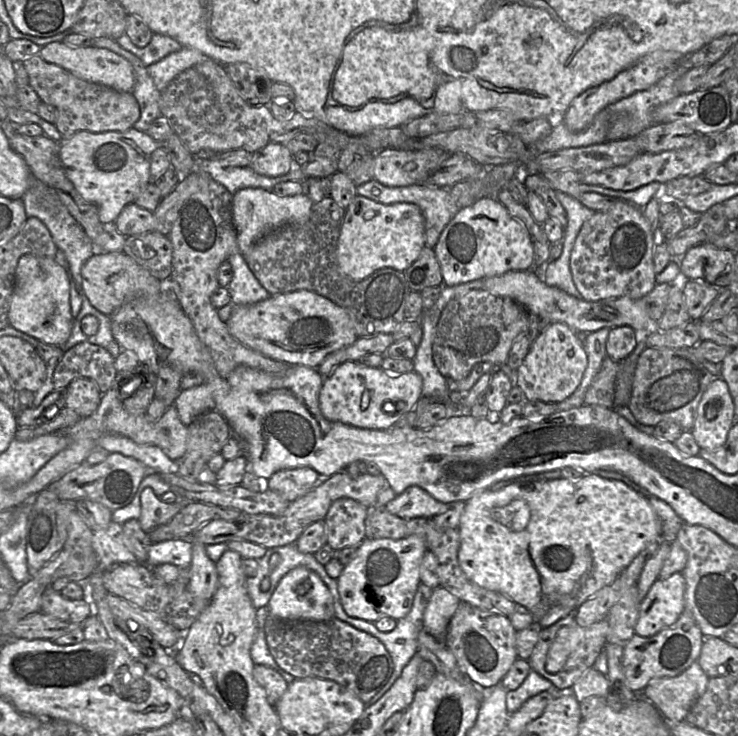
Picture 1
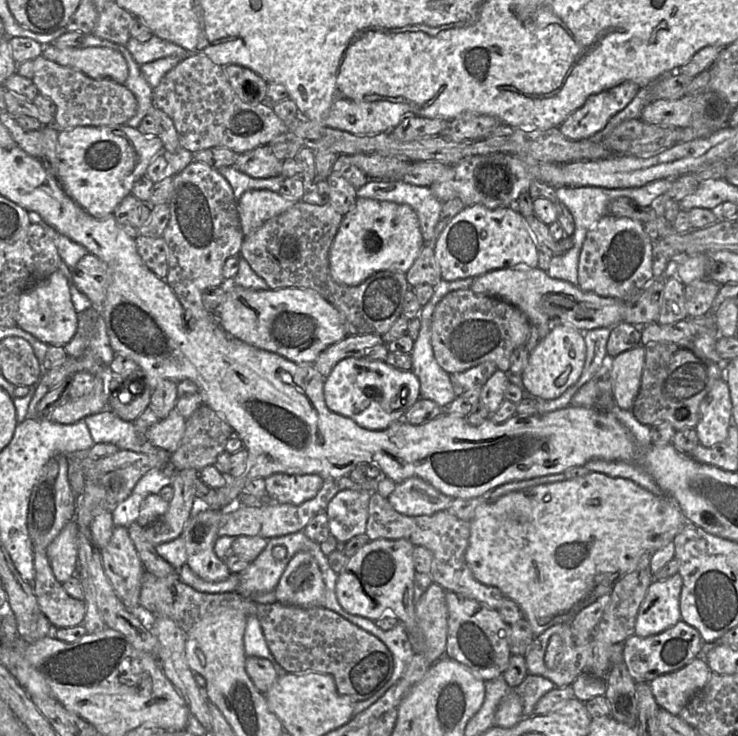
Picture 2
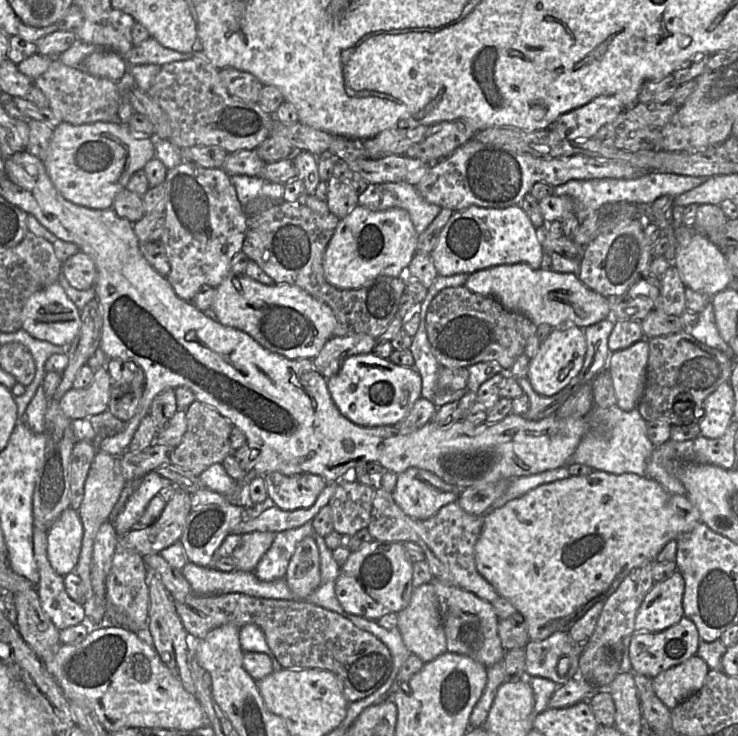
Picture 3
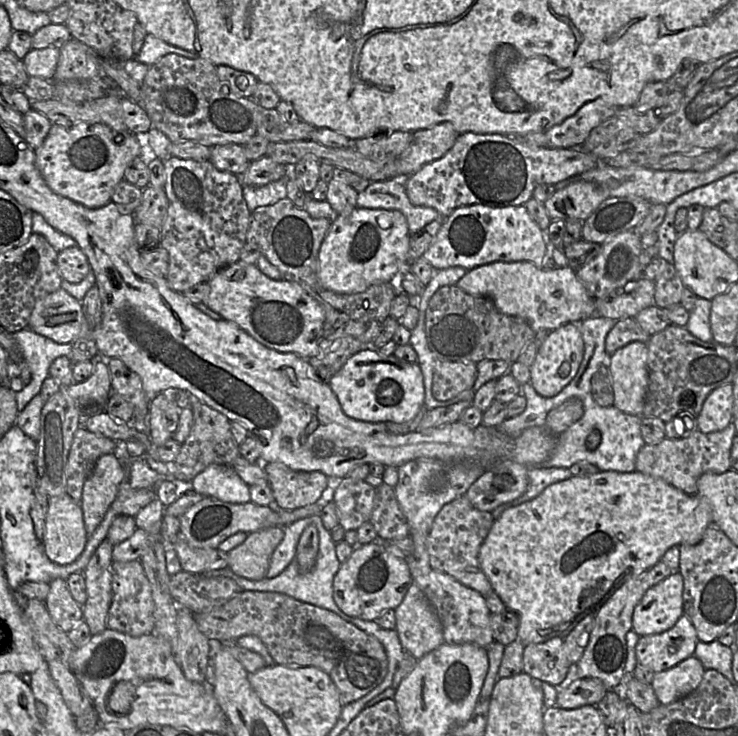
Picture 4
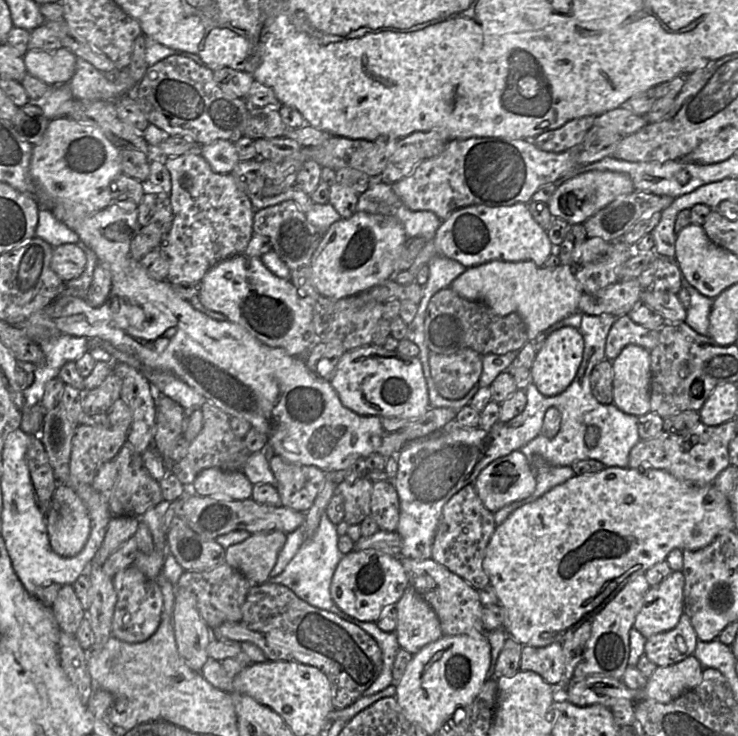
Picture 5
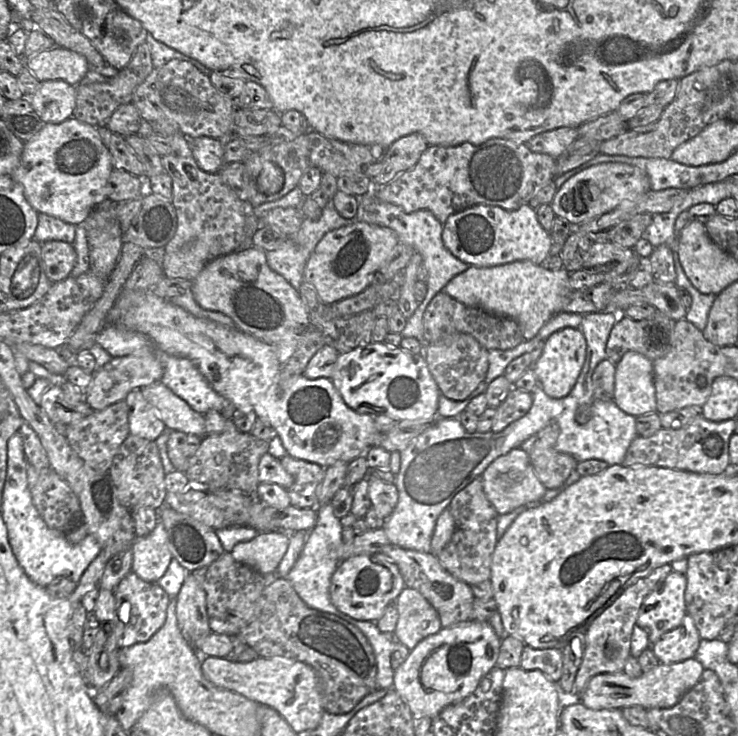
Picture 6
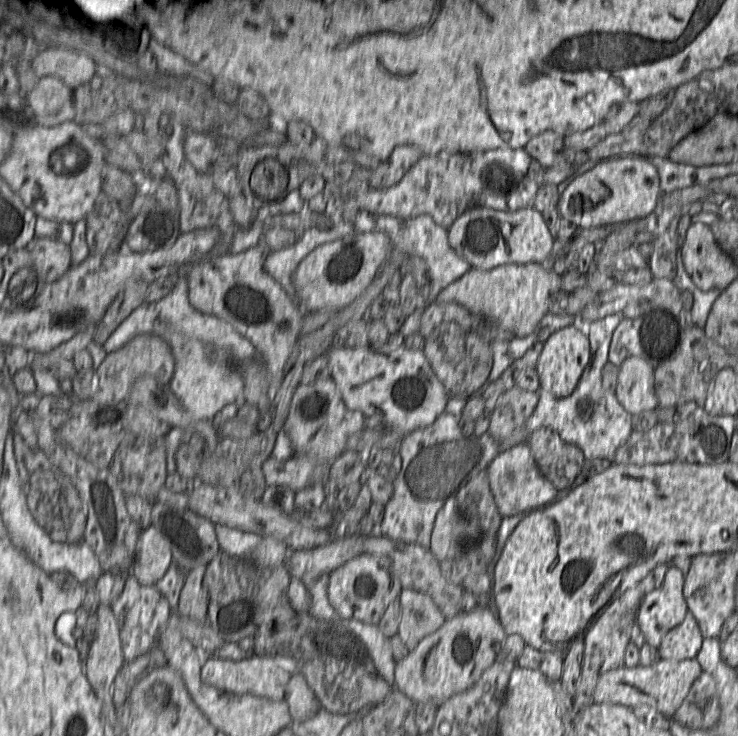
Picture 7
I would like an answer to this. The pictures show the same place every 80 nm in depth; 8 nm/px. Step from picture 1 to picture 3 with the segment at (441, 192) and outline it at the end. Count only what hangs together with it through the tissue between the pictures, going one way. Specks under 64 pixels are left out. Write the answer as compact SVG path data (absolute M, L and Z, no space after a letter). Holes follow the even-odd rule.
M406 182L370 183L358 195L358 205L371 210L402 208L410 215L418 234L439 214L441 207L426 201L417 188Z

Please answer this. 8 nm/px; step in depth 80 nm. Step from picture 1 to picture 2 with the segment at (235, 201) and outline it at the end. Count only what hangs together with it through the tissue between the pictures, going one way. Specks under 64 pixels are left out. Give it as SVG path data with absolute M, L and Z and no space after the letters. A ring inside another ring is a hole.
M268 190L244 192L237 201L237 210L244 236L297 202L297 200L284 198L279 193Z

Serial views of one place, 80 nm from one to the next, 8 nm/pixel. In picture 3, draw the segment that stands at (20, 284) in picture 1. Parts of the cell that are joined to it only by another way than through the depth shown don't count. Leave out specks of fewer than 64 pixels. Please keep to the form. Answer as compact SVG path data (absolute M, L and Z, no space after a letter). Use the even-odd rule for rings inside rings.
M58 281L34 292L25 302L22 314L22 330L32 337L67 347L75 338L80 328L80 311L69 299Z

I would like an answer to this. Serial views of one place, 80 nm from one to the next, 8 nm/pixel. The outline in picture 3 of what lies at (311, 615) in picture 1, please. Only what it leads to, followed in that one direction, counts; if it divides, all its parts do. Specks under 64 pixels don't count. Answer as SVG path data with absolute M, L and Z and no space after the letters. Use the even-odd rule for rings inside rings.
M313 537L303 538L290 559L285 580L298 600L305 600L320 584L320 556Z

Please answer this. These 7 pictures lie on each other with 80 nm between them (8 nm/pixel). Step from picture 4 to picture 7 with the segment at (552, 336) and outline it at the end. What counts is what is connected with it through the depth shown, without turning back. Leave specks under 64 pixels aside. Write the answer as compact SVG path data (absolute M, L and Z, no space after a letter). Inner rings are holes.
M578 322L555 329L543 341L539 361L535 367L539 379L539 389L552 399L566 399L574 391L588 356L588 338Z

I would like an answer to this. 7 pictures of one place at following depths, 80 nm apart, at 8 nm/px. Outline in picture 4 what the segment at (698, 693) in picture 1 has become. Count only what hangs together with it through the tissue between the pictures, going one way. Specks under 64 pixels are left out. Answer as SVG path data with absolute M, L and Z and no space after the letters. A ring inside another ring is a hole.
M695 656L674 667L654 673L651 687L660 704L668 705L692 693L700 684L705 668Z

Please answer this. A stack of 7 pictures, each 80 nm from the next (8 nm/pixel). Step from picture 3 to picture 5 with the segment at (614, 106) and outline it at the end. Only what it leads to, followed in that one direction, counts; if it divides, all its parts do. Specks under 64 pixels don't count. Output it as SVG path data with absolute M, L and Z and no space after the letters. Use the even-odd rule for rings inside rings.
M595 117L573 118L559 128L534 137L531 141L537 148L547 152L561 153L573 150L582 142L588 130L594 125Z

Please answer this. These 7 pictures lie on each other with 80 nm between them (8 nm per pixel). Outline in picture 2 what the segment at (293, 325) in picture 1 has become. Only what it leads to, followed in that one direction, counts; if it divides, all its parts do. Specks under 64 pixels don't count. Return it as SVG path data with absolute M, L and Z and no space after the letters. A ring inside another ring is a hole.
M228 281L225 299L213 313L231 337L297 364L313 364L324 349L347 336L341 313L312 289L254 290Z

